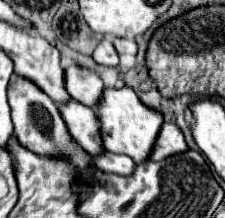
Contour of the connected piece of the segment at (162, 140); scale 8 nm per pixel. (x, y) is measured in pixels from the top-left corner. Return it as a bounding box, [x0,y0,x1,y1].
[150,124,186,160]

